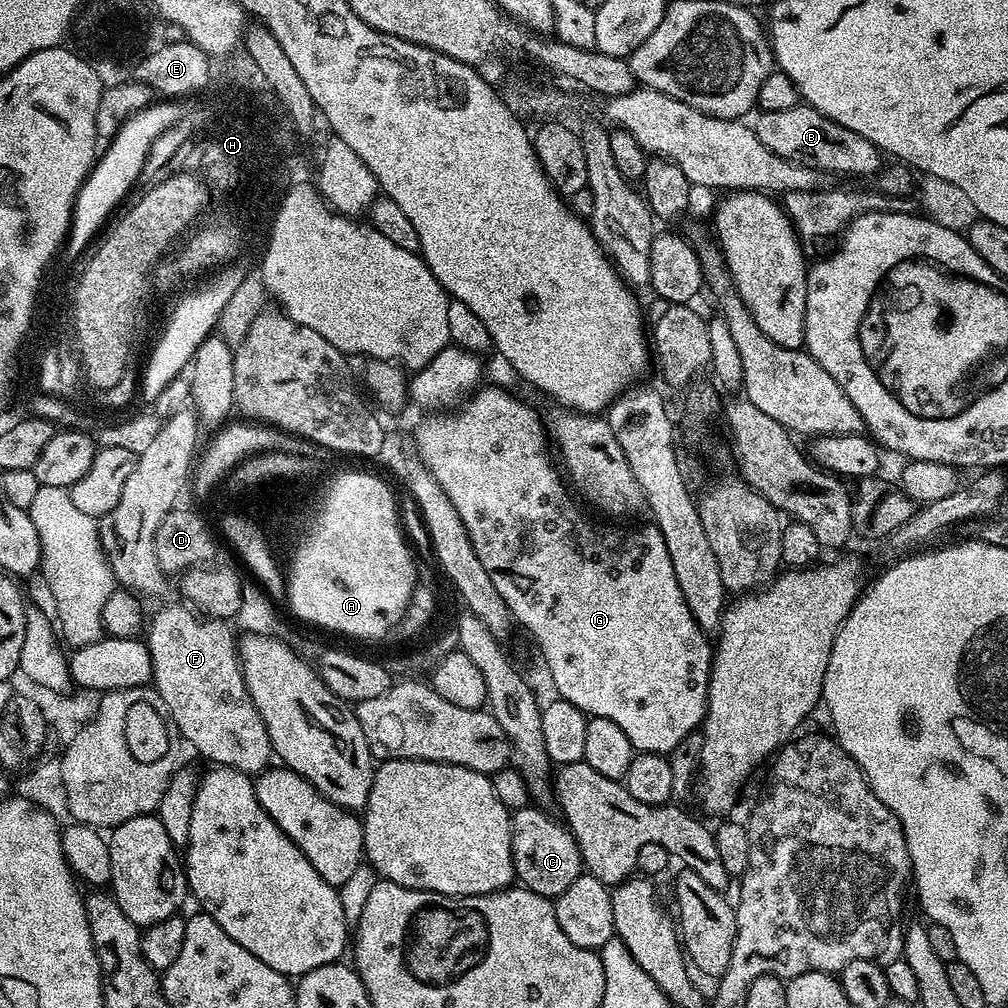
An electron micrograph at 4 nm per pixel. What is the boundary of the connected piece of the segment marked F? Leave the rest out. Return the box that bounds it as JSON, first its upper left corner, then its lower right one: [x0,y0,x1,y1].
[146,603,274,776]

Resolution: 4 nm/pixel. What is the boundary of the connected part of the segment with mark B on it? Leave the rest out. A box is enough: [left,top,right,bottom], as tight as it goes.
[754,102,882,176]

